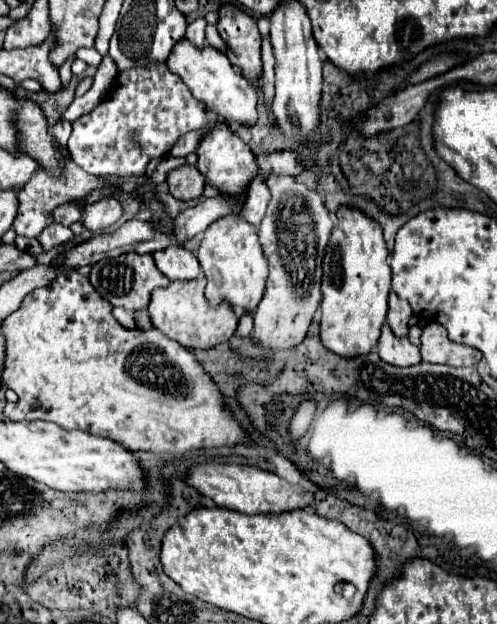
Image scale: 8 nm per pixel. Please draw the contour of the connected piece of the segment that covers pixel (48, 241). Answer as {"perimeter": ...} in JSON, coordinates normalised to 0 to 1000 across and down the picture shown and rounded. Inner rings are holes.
{"perimeter":[[[105,356],[105,359],[97,359],[97,362],[85,369],[85,375],[76,378],[76,388],[85,391],[89,401],[101,401],[101,397],[109,397],[109,394],[121,394],[125,388],[137,388],[141,381],[149,381],[149,375],[145,375],[141,365]]]}

